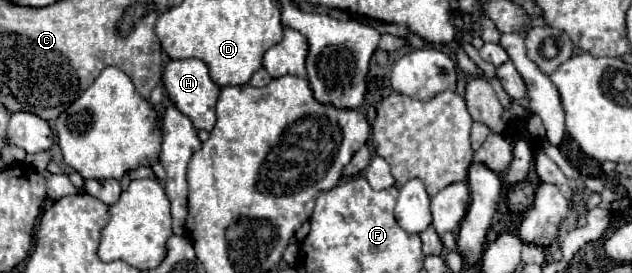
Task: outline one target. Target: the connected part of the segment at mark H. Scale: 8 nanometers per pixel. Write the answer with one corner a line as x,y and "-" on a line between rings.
185,58
185,60
169,60
163,70
163,84
171,98
171,102
177,106
179,112
183,112
197,130
211,132
215,126
215,102
219,98
219,86
211,80
207,64
197,58

